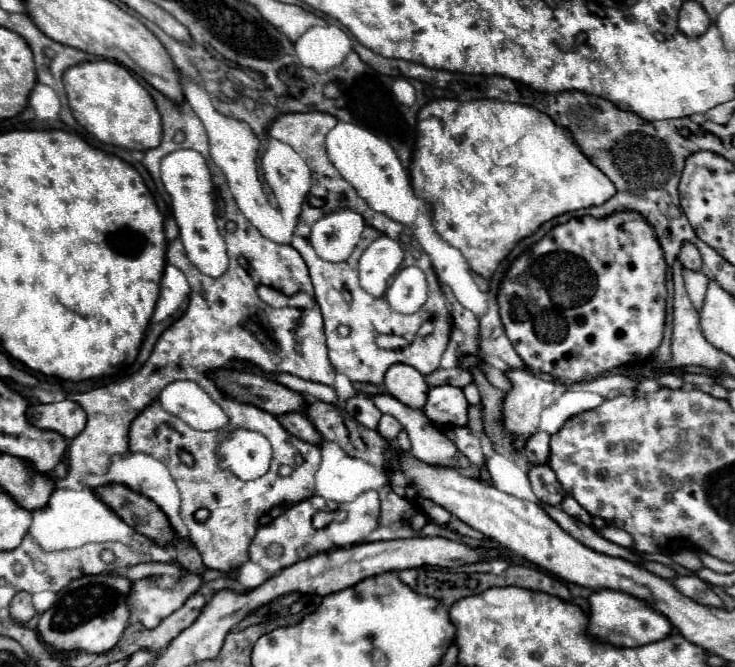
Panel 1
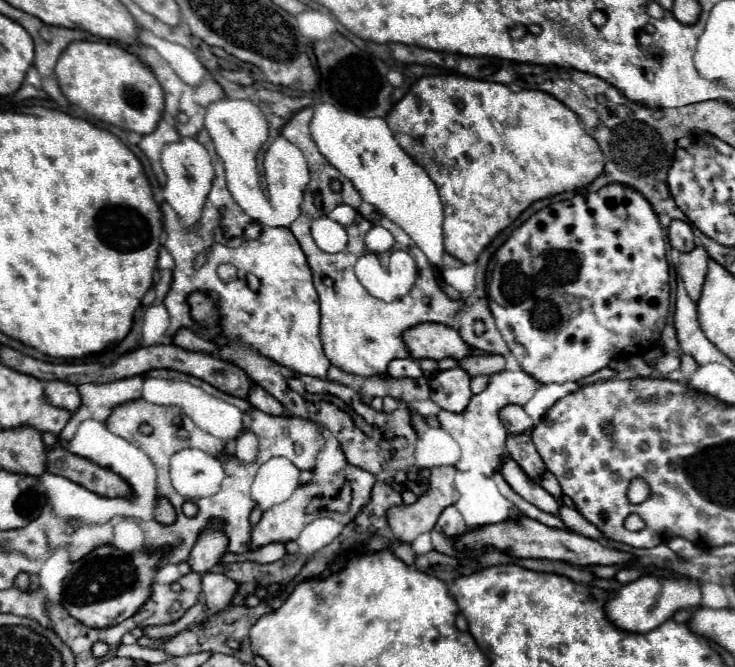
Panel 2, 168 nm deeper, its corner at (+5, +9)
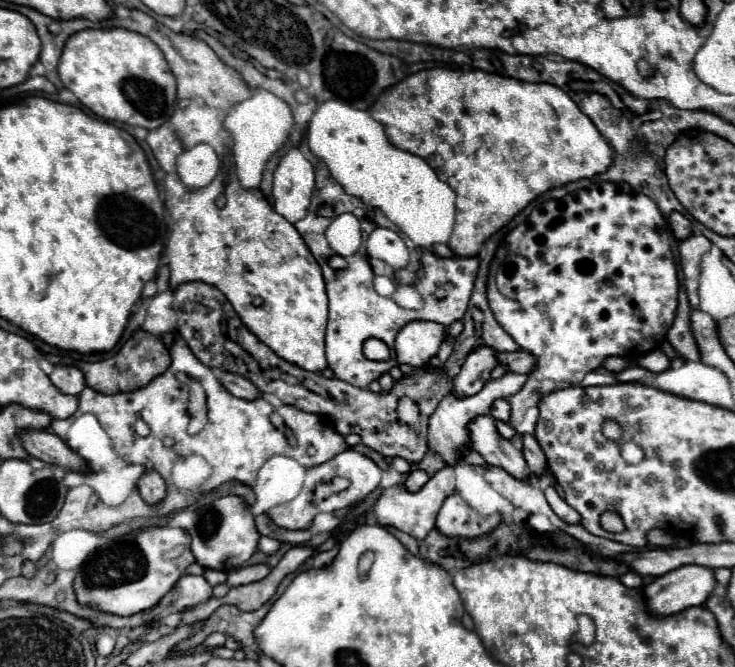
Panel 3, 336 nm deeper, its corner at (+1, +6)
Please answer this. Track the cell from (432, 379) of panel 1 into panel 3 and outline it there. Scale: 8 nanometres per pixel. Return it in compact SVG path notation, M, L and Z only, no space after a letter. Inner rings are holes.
M524 350L520 352L514 352L514 354L496 354L498 356L498 362L506 364L512 372L518 372L518 374L530 374L532 370L536 370L536 358Z

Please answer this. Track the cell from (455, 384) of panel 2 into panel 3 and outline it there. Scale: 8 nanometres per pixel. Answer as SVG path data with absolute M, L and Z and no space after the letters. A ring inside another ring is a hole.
M488 346L474 348L462 366L462 372L454 380L454 394L462 398L480 392L482 386L490 380L490 372L496 364L498 360L492 348Z

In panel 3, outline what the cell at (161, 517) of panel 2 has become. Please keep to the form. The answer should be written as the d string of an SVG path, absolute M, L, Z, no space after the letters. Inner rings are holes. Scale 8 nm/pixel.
M152 468L152 470L146 470L146 472L140 476L138 492L142 494L142 498L144 498L148 504L160 502L160 500L166 496L164 478L162 478L154 468Z

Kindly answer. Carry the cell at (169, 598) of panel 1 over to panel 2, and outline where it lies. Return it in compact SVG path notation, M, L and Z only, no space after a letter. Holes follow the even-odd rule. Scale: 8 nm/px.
M212 529L212 531L202 533L200 539L198 539L198 543L194 545L194 549L190 553L188 565L196 573L210 571L218 563L218 557L226 551L226 545L228 545L228 539L224 537L222 531Z

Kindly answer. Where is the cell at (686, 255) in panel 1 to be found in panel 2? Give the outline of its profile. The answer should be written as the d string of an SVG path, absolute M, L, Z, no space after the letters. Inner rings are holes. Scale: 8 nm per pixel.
M672 221L672 225L668 227L668 239L670 239L670 245L680 253L688 253L696 247L692 227L684 221Z

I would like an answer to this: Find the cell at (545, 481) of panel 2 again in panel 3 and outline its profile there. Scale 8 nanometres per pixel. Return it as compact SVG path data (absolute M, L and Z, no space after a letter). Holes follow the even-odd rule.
M522 434L522 444L524 444L524 458L528 462L528 468L532 474L536 476L542 476L544 470L546 470L546 456L540 448L540 444L536 442L536 438L532 434Z

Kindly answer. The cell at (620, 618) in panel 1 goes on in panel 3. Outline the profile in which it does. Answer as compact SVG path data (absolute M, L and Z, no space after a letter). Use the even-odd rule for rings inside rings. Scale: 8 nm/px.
M680 566L652 584L644 586L648 610L656 616L670 616L690 606L700 606L718 586L714 570L706 566Z

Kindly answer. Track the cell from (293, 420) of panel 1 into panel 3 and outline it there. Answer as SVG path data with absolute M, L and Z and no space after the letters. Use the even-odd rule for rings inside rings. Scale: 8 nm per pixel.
M224 372L222 378L220 378L220 382L222 382L222 386L224 386L230 394L234 394L234 396L238 396L238 398L254 400L254 398L260 396L258 388L256 388L248 378L244 378L244 376L240 376L240 374Z

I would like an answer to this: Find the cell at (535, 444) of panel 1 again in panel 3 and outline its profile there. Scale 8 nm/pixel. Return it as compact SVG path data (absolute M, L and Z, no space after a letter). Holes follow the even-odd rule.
M498 398L498 400L492 404L492 410L490 410L490 414L492 414L496 420L508 422L508 418L510 418L510 404L508 404L506 400Z

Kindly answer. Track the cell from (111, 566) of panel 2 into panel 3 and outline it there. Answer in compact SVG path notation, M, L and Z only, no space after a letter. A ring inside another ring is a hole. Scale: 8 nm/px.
M152 526L100 546L78 570L74 590L80 604L94 604L102 612L130 616L148 610L178 582L194 562L190 534L174 526Z

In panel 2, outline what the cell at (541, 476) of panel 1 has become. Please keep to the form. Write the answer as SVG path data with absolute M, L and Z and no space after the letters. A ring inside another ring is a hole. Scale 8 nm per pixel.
M508 435L506 449L510 459L514 459L530 479L540 481L540 475L544 475L546 465L540 459L530 435Z

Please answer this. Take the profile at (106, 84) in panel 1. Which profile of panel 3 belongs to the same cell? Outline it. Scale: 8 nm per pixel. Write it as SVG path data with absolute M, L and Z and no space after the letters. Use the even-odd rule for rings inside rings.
M86 28L72 34L62 50L58 74L82 104L104 120L154 130L176 108L176 80L162 50L148 36L126 28Z

